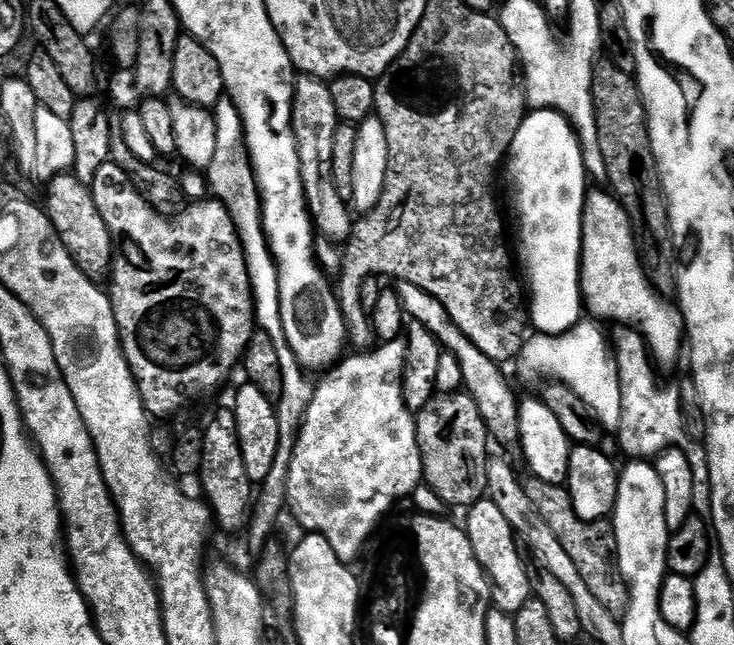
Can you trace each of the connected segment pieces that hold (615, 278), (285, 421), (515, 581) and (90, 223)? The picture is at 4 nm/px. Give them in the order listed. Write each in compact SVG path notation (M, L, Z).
M589 191L584 201L582 238L582 283L587 311L600 322L617 320L615 323L620 326L639 326L657 361L678 359L680 343L686 340L684 317L679 307L661 296L649 282L640 249L636 247L632 220L611 191Z
M287 344L280 345L279 362L283 372L283 394L277 399L276 417L279 420L279 446L278 457L271 466L270 474L262 482L262 492L258 494L257 502L254 506L252 519L246 534L248 536L248 544L254 552L260 551L266 545L271 537L271 530L274 526L274 518L272 509L280 502L283 503L287 493L287 481L289 474L290 462L293 460L294 446L297 445L297 438L300 435L301 422L305 418L305 412L309 408L310 402L313 400L315 392L315 383L311 381L305 374L305 367L298 360Z
M485 498L471 505L467 509L468 524L466 531L470 542L474 546L474 554L478 558L484 571L488 573L489 581L494 589L494 604L499 611L515 614L526 606L528 600L534 596L534 580L528 577L528 568L520 557L518 535L506 520L505 514L492 499Z
M67 172L53 176L47 188L48 221L54 226L61 242L68 248L68 252L76 259L77 266L87 276L93 278L107 277L112 266L114 241L106 222L102 220L102 214L98 212L98 206L92 197L91 187L81 182L75 173Z

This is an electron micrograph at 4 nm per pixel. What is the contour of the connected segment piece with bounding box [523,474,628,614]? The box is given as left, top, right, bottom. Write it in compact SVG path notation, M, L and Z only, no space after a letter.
M533 474L528 478L523 481L527 497L537 507L538 514L544 516L550 524L551 530L554 530L554 534L561 540L570 557L574 558L578 570L585 578L586 585L594 592L594 596L612 613L627 612L628 584L620 572L620 563L616 560L616 538L613 529L604 522L578 518L565 485L551 485L550 482L544 482Z

